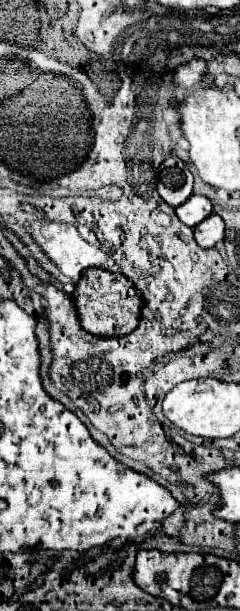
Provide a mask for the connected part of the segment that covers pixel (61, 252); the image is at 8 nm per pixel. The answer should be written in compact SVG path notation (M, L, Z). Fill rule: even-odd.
M39 220L39 222L33 222L27 228L27 232L41 246L41 250L45 250L45 254L59 266L59 270L65 276L69 276L75 284L79 282L81 274L87 268L103 268L103 270L109 270L109 272L117 272L119 270L119 266L115 264L115 260L109 254L105 254L103 250L99 250L93 244L85 242L71 224L61 224L61 222L53 222L53 220Z

